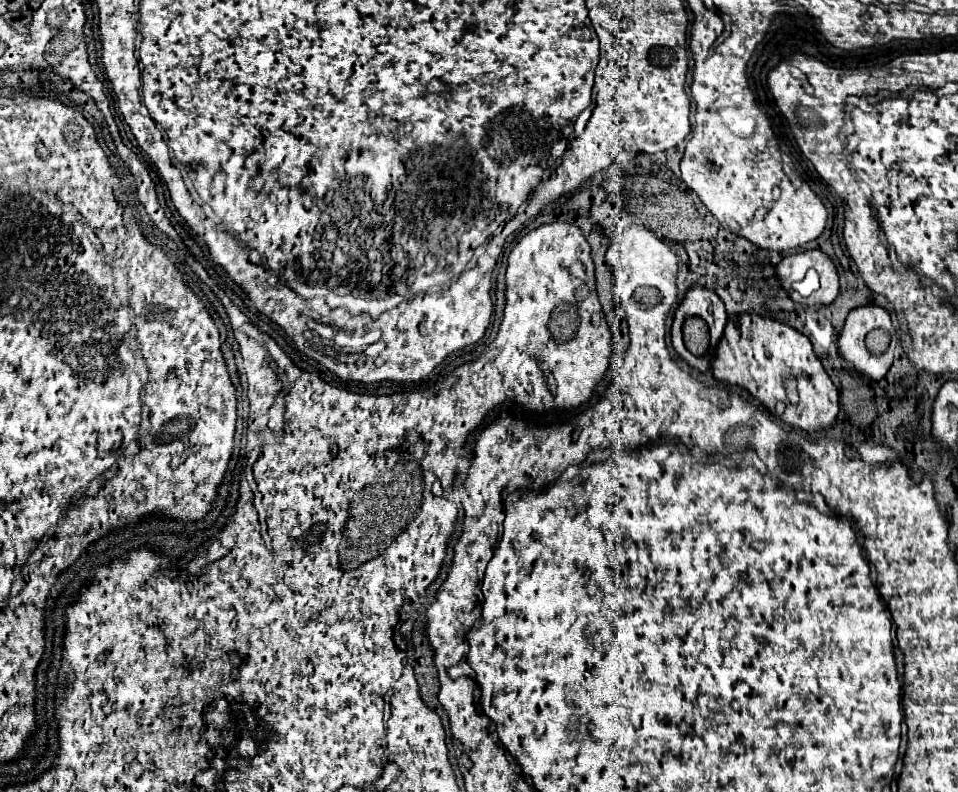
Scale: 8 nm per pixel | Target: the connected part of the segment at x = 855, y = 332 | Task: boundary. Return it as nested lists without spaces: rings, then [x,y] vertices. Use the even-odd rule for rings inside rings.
[[[864,305],[864,307],[856,307],[848,313],[848,319],[844,323],[844,329],[838,337],[838,347],[840,353],[846,361],[850,361],[854,365],[856,371],[868,375],[874,381],[880,381],[894,359],[894,351],[886,351],[882,355],[874,355],[866,349],[864,345],[864,337],[868,331],[876,329],[876,327],[884,327],[890,333],[892,323],[890,323],[890,315],[884,307],[878,305]]]

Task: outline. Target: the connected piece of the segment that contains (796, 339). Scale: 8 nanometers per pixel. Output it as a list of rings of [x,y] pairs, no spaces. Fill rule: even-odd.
[[[740,313],[728,317],[724,335],[716,347],[716,357],[712,359],[710,369],[716,379],[748,389],[748,393],[754,395],[772,413],[776,403],[786,401],[786,423],[804,431],[824,429],[832,425],[840,411],[838,391],[828,373],[824,371],[820,359],[816,357],[810,339],[792,329],[790,325],[760,315]],[[786,375],[792,375],[798,381],[800,403],[794,407],[790,407],[792,403],[784,393]]]

